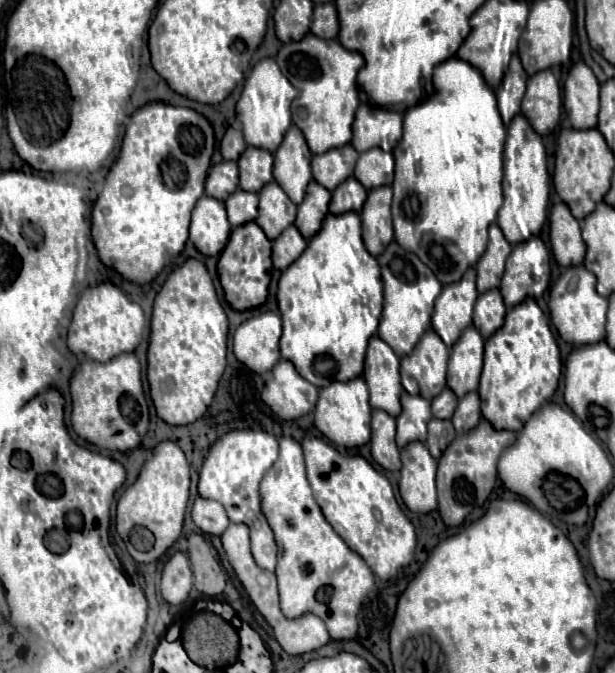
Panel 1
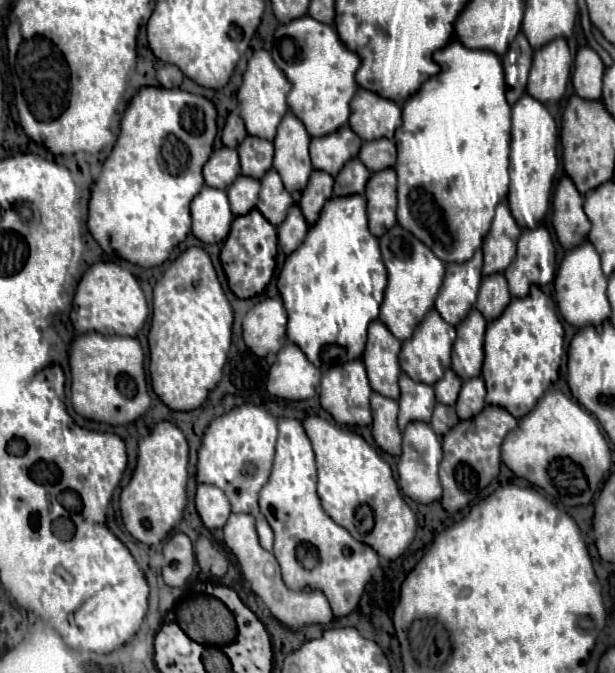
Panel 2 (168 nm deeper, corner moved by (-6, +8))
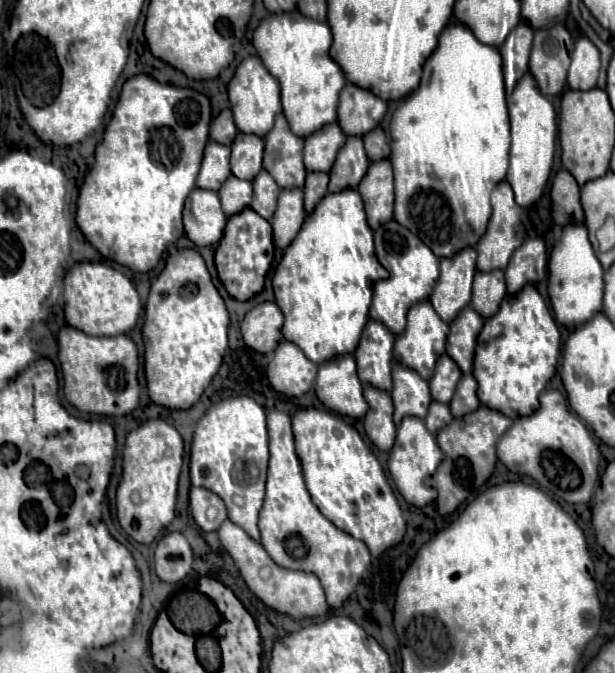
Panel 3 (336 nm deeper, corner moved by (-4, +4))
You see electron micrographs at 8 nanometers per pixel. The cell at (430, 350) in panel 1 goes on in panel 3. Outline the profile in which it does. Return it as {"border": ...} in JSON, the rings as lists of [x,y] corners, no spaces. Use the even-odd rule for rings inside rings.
{"border":[[[429,301],[427,303],[417,303],[407,313],[405,333],[397,335],[397,339],[395,339],[395,355],[393,355],[393,359],[397,359],[399,365],[417,371],[423,379],[429,381],[431,375],[433,375],[433,371],[435,371],[437,359],[445,353],[447,331],[449,331],[449,325],[439,319],[439,315],[435,313],[435,309],[431,307]]]}

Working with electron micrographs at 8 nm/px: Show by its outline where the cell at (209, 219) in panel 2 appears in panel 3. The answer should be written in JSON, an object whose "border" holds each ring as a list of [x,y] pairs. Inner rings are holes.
{"border":[[[195,187],[191,199],[187,199],[187,207],[183,209],[183,223],[187,237],[197,247],[217,245],[227,225],[227,215],[221,209],[217,193]]]}

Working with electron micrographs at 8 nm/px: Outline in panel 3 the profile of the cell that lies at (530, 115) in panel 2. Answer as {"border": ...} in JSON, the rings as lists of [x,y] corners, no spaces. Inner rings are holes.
{"border":[[[529,73],[523,75],[515,91],[507,97],[507,105],[509,105],[509,119],[511,119],[511,151],[509,151],[507,183],[511,183],[517,205],[529,209],[541,199],[543,189],[551,175],[555,137],[557,137],[555,109],[539,93],[539,89],[535,87],[535,79],[531,79]]]}

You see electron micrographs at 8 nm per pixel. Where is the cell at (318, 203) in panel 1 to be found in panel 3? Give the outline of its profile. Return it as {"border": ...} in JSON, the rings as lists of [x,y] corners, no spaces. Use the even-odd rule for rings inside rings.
{"border":[[[307,173],[307,181],[305,181],[305,187],[303,187],[305,213],[307,215],[327,195],[327,183],[329,183],[329,175],[327,173]]]}

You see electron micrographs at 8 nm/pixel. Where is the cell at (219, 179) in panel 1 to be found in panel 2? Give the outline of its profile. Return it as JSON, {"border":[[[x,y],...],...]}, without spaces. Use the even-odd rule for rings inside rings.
{"border":[[[221,147],[221,149],[215,149],[213,155],[209,157],[209,163],[205,163],[203,179],[209,187],[227,189],[237,179],[239,171],[241,167],[239,167],[237,149]]]}

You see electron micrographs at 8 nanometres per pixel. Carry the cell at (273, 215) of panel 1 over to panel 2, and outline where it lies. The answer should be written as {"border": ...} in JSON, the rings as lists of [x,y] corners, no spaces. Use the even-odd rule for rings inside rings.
{"border":[[[269,169],[261,177],[261,193],[259,193],[257,209],[265,215],[265,219],[269,219],[269,223],[279,225],[285,219],[287,209],[291,205],[293,205],[293,197],[285,191],[281,177],[277,175],[277,171]],[[263,193],[265,193],[265,199],[263,199]]]}

